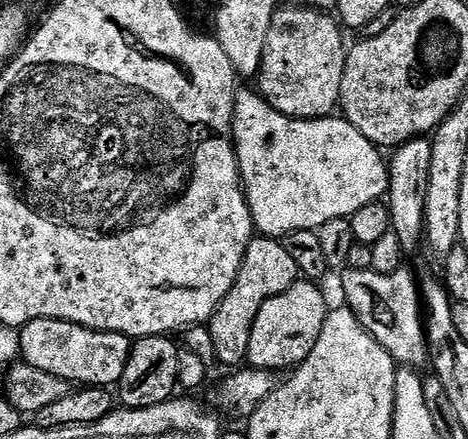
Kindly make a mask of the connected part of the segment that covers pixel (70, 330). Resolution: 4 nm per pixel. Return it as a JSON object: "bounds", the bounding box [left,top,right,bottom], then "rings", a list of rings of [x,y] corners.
{"bounds":[18,317,133,387],"rings":[[[52,317],[33,319],[18,332],[19,351],[26,364],[49,371],[49,375],[57,375],[79,387],[118,386],[133,344],[132,338],[120,333],[97,331]]]}

